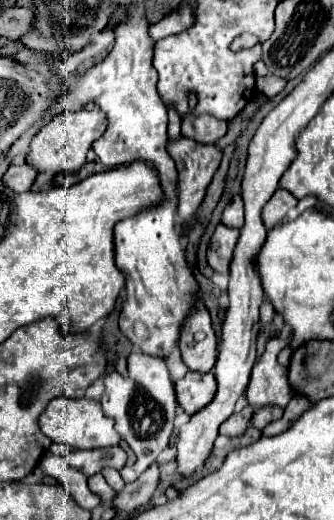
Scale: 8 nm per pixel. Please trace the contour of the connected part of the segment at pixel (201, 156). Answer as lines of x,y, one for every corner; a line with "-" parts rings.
180,137
180,139
168,139
168,155
174,159
176,163
176,171
178,171
178,185
180,185
180,201
178,201
178,211
182,215
184,221
188,221
194,211
198,209
198,205
202,203
206,189
222,161
222,149
218,145
202,145
194,139
188,137

